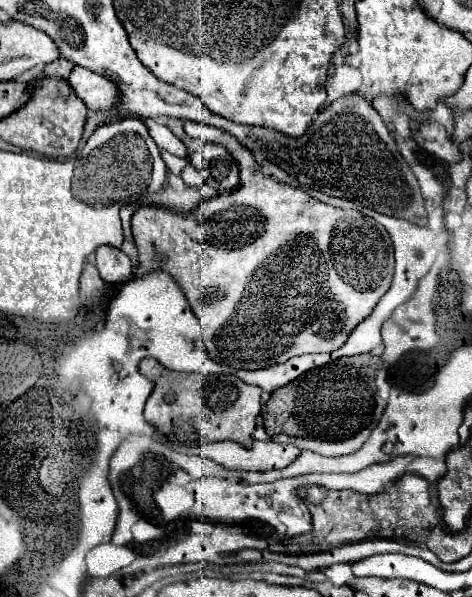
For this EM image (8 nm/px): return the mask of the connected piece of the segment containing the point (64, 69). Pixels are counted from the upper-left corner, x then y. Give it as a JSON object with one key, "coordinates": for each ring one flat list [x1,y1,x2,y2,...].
{"coordinates":[[58,59,56,63,48,63,48,65,44,67,44,71,40,73,40,79,42,79,42,77,60,77,60,79,68,79,72,67,74,67,74,63,70,63,68,59]]}

